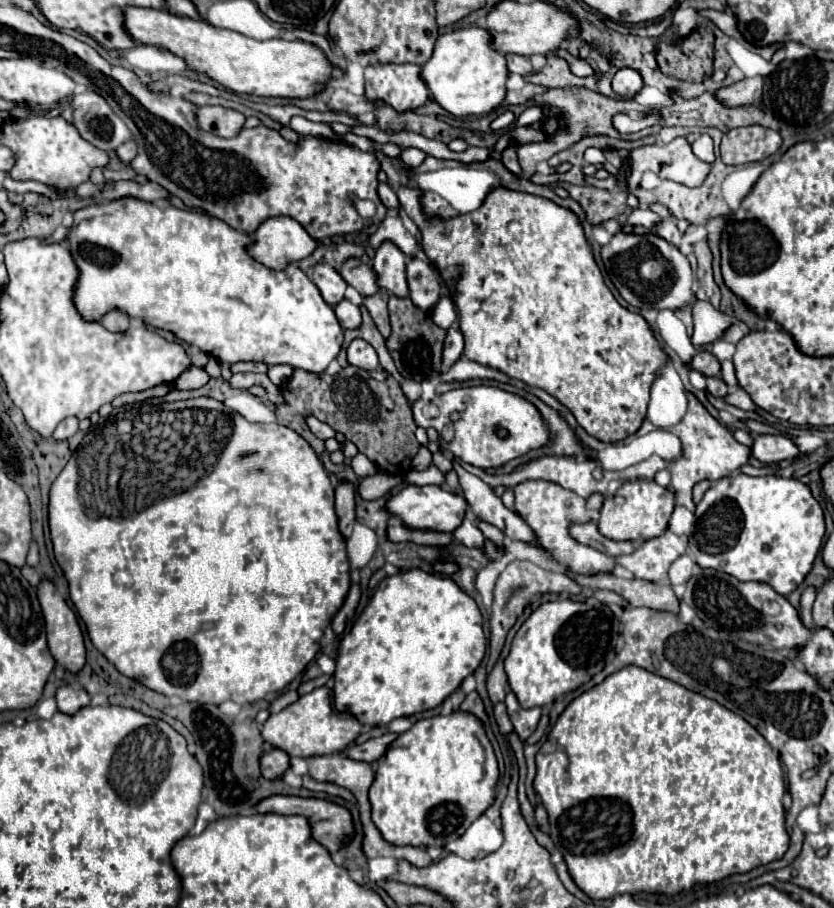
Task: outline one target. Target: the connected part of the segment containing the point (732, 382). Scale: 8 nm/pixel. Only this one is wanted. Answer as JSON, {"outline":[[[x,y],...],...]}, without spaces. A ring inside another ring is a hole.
{"outline":[[[723,361],[721,363],[721,375],[723,375],[723,381],[729,385],[729,387],[737,387],[737,379],[735,379],[735,369],[733,369],[733,363],[731,361]]]}

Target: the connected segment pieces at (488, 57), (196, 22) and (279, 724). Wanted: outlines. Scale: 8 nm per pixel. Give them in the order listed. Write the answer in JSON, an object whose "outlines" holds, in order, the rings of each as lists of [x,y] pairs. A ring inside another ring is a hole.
{"outlines":[[[[481,27],[455,29],[437,39],[431,59],[421,67],[419,77],[425,81],[431,99],[455,117],[491,113],[505,99],[505,55],[491,49],[487,41],[489,35]]],[[[125,7],[123,17],[123,27],[135,43],[169,51],[181,57],[189,69],[205,73],[235,93],[261,97],[311,97],[323,89],[325,81],[335,71],[323,51],[311,43],[285,39],[255,41],[235,31],[213,27],[201,19],[181,17],[161,9]]],[[[319,687],[299,697],[295,703],[291,703],[277,715],[271,715],[261,727],[261,737],[271,747],[281,749],[291,757],[313,757],[313,755],[331,755],[335,751],[345,749],[357,739],[359,731],[361,731],[361,725],[353,715],[341,717],[333,709],[331,689]]]]}

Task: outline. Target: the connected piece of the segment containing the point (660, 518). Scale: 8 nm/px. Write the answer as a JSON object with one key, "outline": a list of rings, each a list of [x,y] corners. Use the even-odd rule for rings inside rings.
{"outline":[[[625,481],[617,495],[623,497],[623,503],[617,505],[613,497],[603,501],[599,531],[613,541],[647,541],[659,537],[669,523],[669,517],[675,509],[675,497],[669,489],[657,485],[655,481]]]}

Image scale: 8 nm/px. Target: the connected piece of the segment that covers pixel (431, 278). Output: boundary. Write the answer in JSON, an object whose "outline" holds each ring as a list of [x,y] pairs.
{"outline":[[[413,257],[407,263],[407,283],[409,283],[409,299],[423,311],[433,309],[439,301],[441,285],[435,275],[435,269],[419,257]]]}

